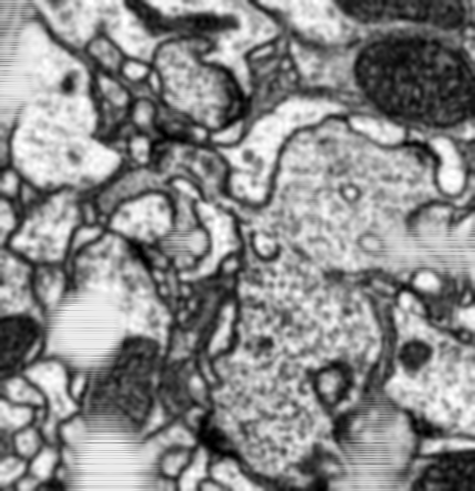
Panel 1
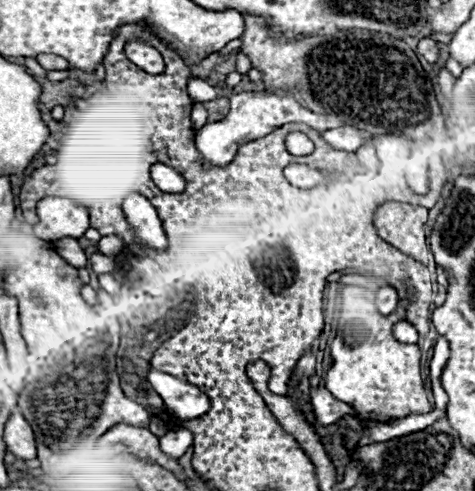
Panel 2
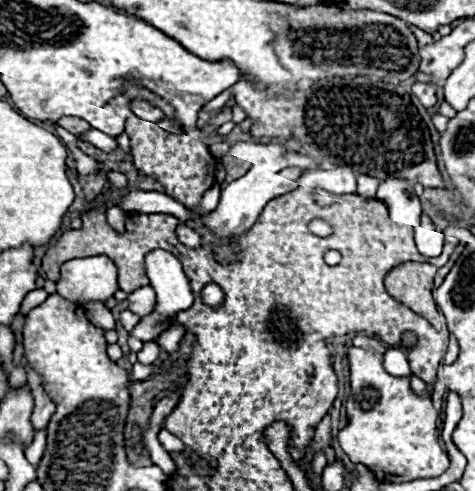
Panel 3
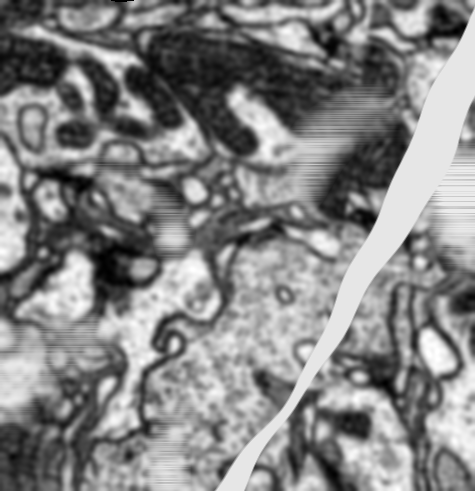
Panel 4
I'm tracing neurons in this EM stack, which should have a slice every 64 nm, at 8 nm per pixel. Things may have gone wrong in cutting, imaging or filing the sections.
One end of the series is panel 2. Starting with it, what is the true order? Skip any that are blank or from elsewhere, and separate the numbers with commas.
2, 3, 1, 4

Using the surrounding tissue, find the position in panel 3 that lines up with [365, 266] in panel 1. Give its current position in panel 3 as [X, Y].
[348, 329]

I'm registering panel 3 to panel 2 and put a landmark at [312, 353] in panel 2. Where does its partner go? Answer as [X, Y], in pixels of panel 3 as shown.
[325, 414]

